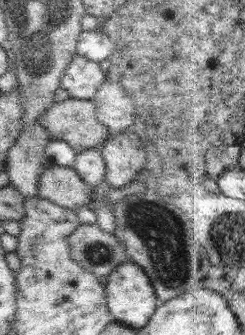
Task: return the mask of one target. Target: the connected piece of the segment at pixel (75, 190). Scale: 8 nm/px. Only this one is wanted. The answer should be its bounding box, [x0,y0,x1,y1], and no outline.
[39,167,95,210]

